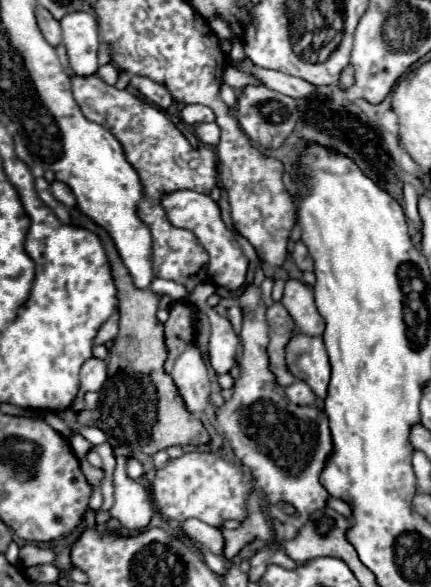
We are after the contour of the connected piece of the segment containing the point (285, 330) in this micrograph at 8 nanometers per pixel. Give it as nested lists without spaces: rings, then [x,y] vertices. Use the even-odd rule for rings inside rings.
[[[280,302],[272,304],[266,310],[266,322],[270,332],[270,344],[268,344],[268,356],[272,362],[270,370],[276,374],[280,386],[290,386],[296,380],[296,376],[286,366],[286,346],[296,332],[296,324]]]

